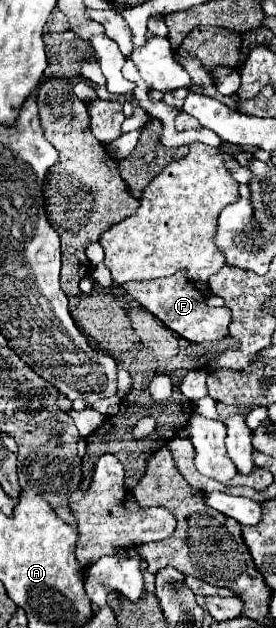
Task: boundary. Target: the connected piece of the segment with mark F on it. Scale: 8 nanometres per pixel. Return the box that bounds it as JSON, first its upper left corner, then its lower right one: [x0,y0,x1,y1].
[122,272,230,342]

